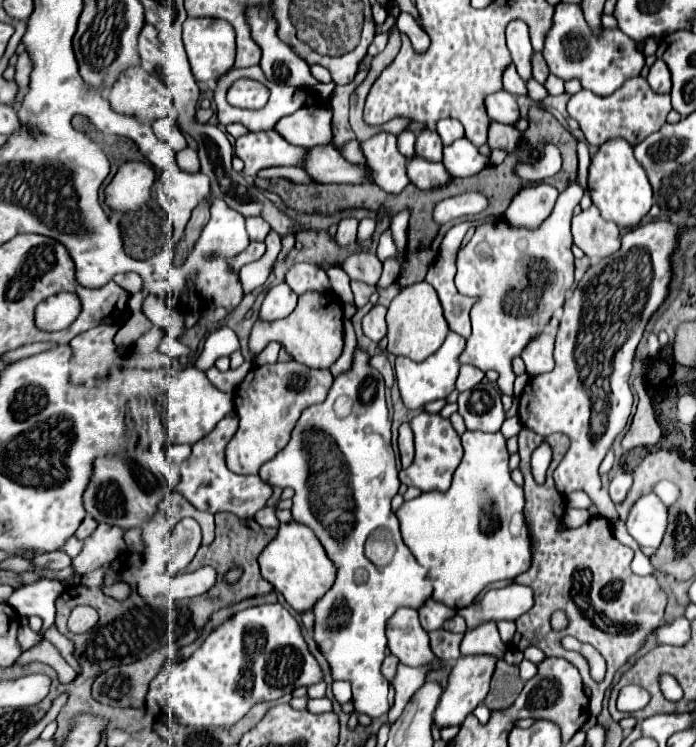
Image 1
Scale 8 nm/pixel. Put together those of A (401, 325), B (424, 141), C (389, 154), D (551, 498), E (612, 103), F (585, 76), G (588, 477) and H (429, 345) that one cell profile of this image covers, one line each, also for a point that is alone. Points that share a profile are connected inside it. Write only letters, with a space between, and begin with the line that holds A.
A H
B
C
D
E
F
G

